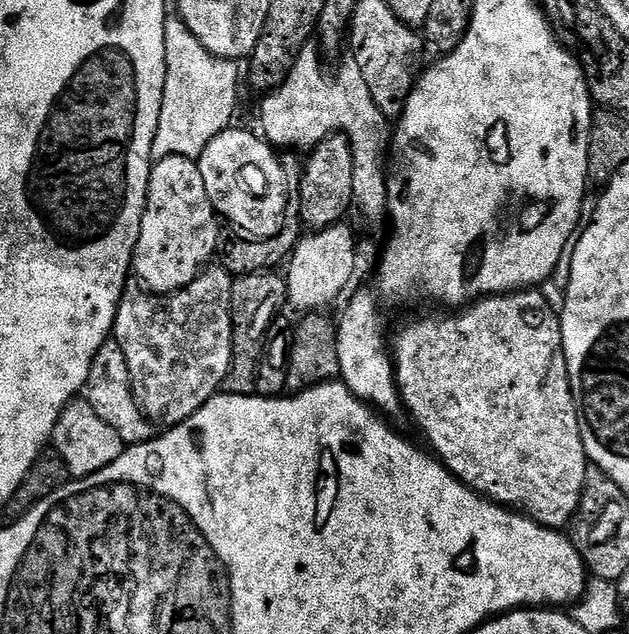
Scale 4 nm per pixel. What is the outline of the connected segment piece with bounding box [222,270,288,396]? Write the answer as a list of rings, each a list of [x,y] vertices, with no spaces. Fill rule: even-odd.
[[[269,270],[255,272],[249,276],[237,276],[232,281],[232,361],[228,367],[228,376],[224,379],[222,388],[225,393],[233,396],[250,396],[255,393],[258,366],[264,353],[264,335],[272,321],[277,319],[280,307],[285,307],[288,298],[288,282],[279,271]]]

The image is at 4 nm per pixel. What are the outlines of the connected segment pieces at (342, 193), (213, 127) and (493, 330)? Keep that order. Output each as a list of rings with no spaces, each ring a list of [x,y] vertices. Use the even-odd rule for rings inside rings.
[[[337,134],[328,136],[318,147],[307,153],[302,164],[298,195],[300,198],[300,223],[312,232],[321,232],[324,228],[332,228],[345,219],[344,215],[354,208],[354,154],[347,136]]]
[[[179,18],[165,19],[164,37],[166,38],[166,90],[162,94],[162,110],[158,118],[158,130],[154,134],[152,158],[153,161],[171,156],[198,158],[206,150],[206,146],[210,146],[213,138],[222,134],[233,123],[232,115],[236,112],[236,83],[242,80],[242,72],[241,69],[240,72],[236,69],[239,67],[233,61],[223,60],[210,54],[210,50],[206,50],[206,46],[202,46],[202,42],[198,42],[198,38],[190,34],[190,30],[186,30],[186,26]]]
[[[521,290],[503,296],[489,296],[455,314],[448,315],[452,316],[424,316],[421,320],[412,320],[397,334],[396,340],[394,336],[391,341],[390,351],[396,366],[396,387],[400,389],[403,411],[405,413],[408,411],[412,415],[413,422],[420,427],[421,434],[428,439],[427,447],[435,453],[440,463],[466,487],[494,501],[495,504],[503,504],[514,512],[530,516],[532,521],[541,524],[544,528],[560,530],[571,525],[572,516],[580,508],[590,461],[580,433],[576,399],[572,396],[557,309],[552,309],[551,302],[540,293],[540,290]]]

